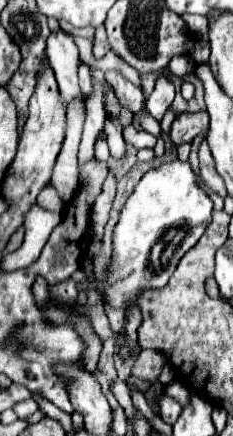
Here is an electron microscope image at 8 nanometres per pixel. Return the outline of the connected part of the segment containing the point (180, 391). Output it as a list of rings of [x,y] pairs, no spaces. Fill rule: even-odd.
[[[172,382],[172,384],[168,386],[166,394],[172,396],[172,398],[176,398],[176,400],[180,400],[180,404],[186,404],[186,400],[188,400],[188,390],[186,390],[186,386],[180,384],[180,382]]]

